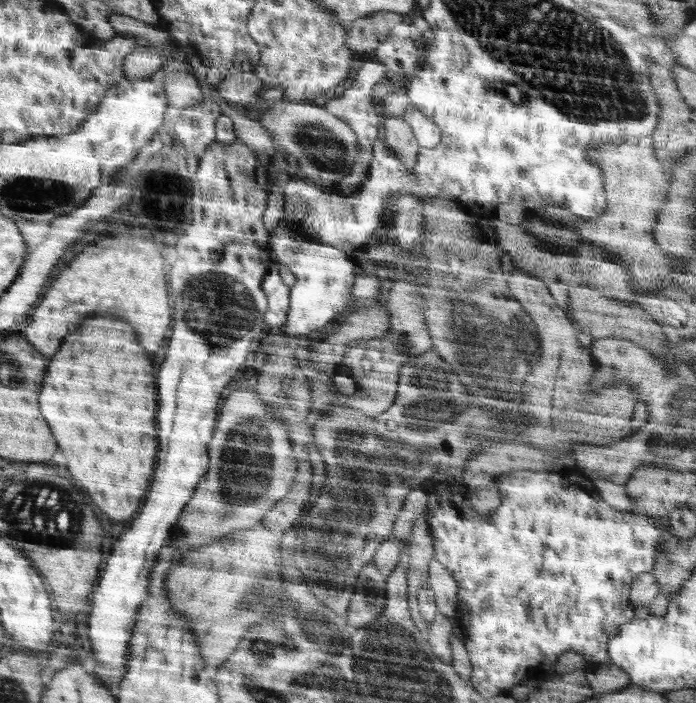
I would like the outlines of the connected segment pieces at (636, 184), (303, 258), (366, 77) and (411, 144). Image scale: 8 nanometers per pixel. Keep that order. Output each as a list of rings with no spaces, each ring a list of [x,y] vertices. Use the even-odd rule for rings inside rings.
[[[599,144],[588,154],[592,154],[592,160],[602,168],[603,179],[606,181],[607,209],[595,219],[586,219],[568,212],[559,206],[549,206],[546,214],[556,214],[550,216],[554,222],[560,226],[564,225],[582,234],[581,240],[588,240],[586,244],[592,244],[596,248],[604,249],[616,262],[622,266],[628,266],[634,274],[633,286],[637,290],[644,291],[658,286],[658,278],[662,274],[670,274],[676,262],[672,262],[666,252],[654,242],[654,226],[658,221],[658,208],[666,200],[666,182],[670,178],[670,172],[666,172],[666,166],[659,161],[658,156],[654,156],[655,150],[652,146],[644,144],[619,144],[608,146]]]
[[[272,185],[272,198],[268,198],[268,210],[264,212],[264,226],[269,236],[272,236],[272,252],[276,258],[274,265],[279,269],[281,279],[288,284],[292,281],[290,290],[290,305],[288,322],[282,324],[284,334],[308,334],[312,330],[322,328],[324,324],[334,322],[335,318],[344,317],[350,309],[350,304],[357,305],[353,300],[351,288],[355,284],[355,262],[349,254],[328,244],[314,242],[295,234],[285,218],[285,193],[283,188]]]
[[[376,58],[368,59],[364,62],[356,59],[356,66],[353,66],[352,70],[352,78],[354,81],[347,86],[345,91],[340,93],[339,99],[324,100],[320,102],[329,114],[334,114],[334,116],[340,118],[343,122],[346,122],[346,124],[352,128],[354,133],[356,133],[356,137],[358,137],[359,151],[356,166],[354,166],[352,174],[343,178],[335,186],[335,190],[332,190],[332,192],[339,196],[352,196],[359,192],[363,182],[366,180],[366,175],[368,175],[368,167],[370,167],[373,155],[373,144],[378,140],[378,126],[381,120],[375,110],[375,105],[371,103],[372,101],[370,98],[374,84],[380,82],[386,75],[386,72],[386,66],[376,60]]]
[[[392,117],[386,119],[384,123],[384,143],[397,154],[398,158],[403,162],[408,170],[414,172],[418,162],[418,154],[420,146],[414,138],[414,133],[410,126],[406,125],[402,118]]]

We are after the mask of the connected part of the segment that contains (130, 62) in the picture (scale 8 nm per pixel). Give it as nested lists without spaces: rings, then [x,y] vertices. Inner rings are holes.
[[[140,43],[126,58],[123,64],[126,79],[151,78],[163,62],[153,46]]]

